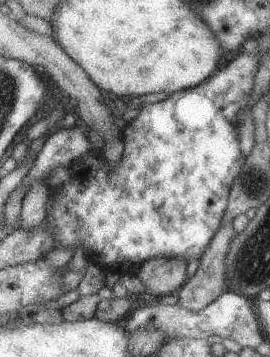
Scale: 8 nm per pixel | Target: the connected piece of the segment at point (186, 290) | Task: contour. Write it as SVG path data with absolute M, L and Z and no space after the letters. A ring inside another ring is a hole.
M226 223L214 233L208 248L201 257L198 272L189 277L179 289L179 304L191 311L201 311L228 291L226 283L226 259L229 255L233 238L237 235L233 225Z

